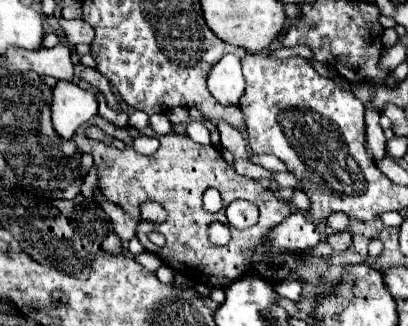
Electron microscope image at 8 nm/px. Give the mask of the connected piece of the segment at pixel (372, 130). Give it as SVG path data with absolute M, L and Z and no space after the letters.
M365 108L365 126L366 152L369 152L369 156L378 162L381 156L385 156L385 136L379 126L379 112Z

